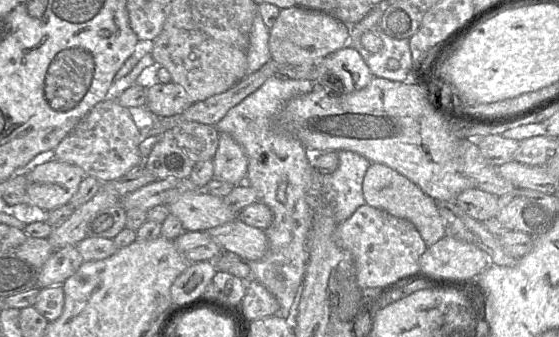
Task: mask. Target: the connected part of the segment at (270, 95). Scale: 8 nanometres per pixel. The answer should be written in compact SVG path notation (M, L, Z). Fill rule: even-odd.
M273 75L270 78L268 78L256 91L254 91L253 93L248 95L246 98L244 98L241 102L239 102L237 105L229 109L226 115L215 125L219 133L229 134L244 150L248 158L248 170L247 170L245 183L254 187L258 191L259 201L267 205L272 211L273 221L271 225L265 230L265 234L268 239L268 249L267 249L266 254L260 260L245 261L245 262L250 267L251 273L253 274L253 279L261 283L278 301L280 310L275 315L280 315L286 318L287 320L289 320L290 308L293 304L298 288L301 286L304 286L305 284L305 274L306 274L307 263L308 263L308 239L310 236L310 231L312 229L312 223L313 223L313 210L307 202L307 196L308 195L314 196L314 197L318 197L318 199L322 199L323 201L327 201L329 206L333 210L336 222L338 224L341 224L342 222L350 218L360 206L366 203L365 198L363 196L363 180L367 172L367 169L369 168L371 164L371 162L368 159L366 159L365 157L363 157L362 155L356 152L348 151L348 150L340 150L338 151L339 166L336 169L336 171L333 172L332 174L321 174L320 172L316 171L313 168L312 154L304 147L304 145L301 143L301 141L298 138L296 138L294 135L292 135L291 133L287 131L275 131L275 128L273 127L274 119L276 115L280 112L280 110L283 108L285 103L295 96L311 92L314 88L315 88L315 82L312 80L280 78L279 75Z

